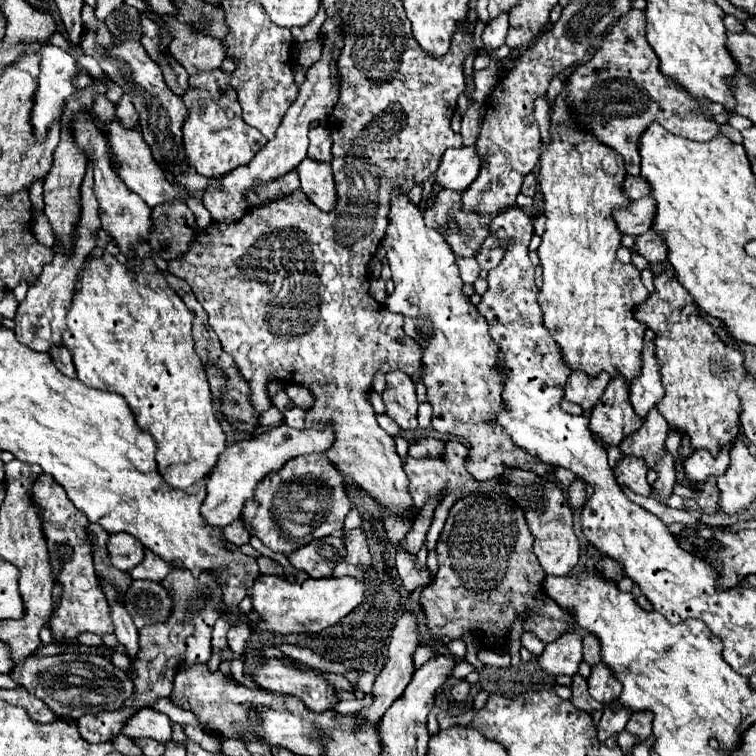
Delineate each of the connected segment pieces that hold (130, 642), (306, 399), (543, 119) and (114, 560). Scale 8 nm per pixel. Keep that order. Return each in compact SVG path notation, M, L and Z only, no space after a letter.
M100 580L100 584L102 584L102 588L104 588L104 592L106 592L106 598L108 598L108 602L110 602L110 612L112 612L112 622L114 622L114 634L116 634L118 642L126 648L128 656L134 658L134 656L138 656L138 652L140 652L138 628L134 626L134 622L132 622L132 618L128 616L126 608L116 600L116 592L112 590L112 586L106 584L106 582L102 582L102 580Z
M288 384L286 386L286 394L292 398L292 404L298 406L300 410L312 408L314 398L312 398L312 394L304 386L300 386L300 384Z
M540 96L540 100L536 100L534 118L536 118L538 126L540 126L542 144L550 144L550 136L546 136L546 130L550 130L550 112L548 112L548 104L546 104L546 98L544 96Z
M126 532L110 534L108 558L114 568L128 572L144 558L144 546L132 534L126 534Z

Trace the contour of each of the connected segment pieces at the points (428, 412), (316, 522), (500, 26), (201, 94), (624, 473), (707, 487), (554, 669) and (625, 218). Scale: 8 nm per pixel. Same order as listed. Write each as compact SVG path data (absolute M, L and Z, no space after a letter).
M422 402L420 410L418 410L418 426L420 428L428 428L430 426L430 418L432 418L432 404Z
M302 454L286 462L280 472L268 474L256 488L242 512L242 524L250 536L262 540L276 554L292 554L310 540L330 536L342 530L344 516L350 512L350 500L344 492L344 476L328 462L324 454Z
M502 14L494 20L488 22L484 34L482 34L482 42L484 42L484 50L492 52L496 48L500 48L506 40L506 32L508 32L508 14Z
M222 68L210 72L196 70L196 74L190 76L190 86L182 96L188 108L188 116L182 126L184 152L188 162L206 178L216 178L248 164L256 154L254 140L264 140L264 136L260 136L260 132L248 126L240 116L240 102L236 102L236 90L230 84L232 76L232 72Z
M624 456L614 468L618 484L630 488L634 494L640 496L650 496L650 484L646 482L646 472L648 466L644 464L644 460L634 456Z
M708 478L700 488L700 494L696 498L698 506L702 508L704 514L714 514L718 512L718 504L720 504L720 490L716 488L716 478Z
M576 632L562 634L554 644L548 644L538 658L538 664L548 676L574 676L582 662L582 638Z
M646 196L640 200L632 200L626 208L616 208L616 212L612 212L612 218L622 234L640 236L650 230L654 212L656 202L650 196Z

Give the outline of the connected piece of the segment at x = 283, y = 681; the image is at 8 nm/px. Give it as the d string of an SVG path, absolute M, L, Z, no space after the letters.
M266 658L264 666L254 670L252 678L264 690L292 694L304 700L304 704L308 704L312 712L324 712L324 708L334 708L334 704L338 702L334 696L334 688L322 676L314 672L290 670L274 658Z

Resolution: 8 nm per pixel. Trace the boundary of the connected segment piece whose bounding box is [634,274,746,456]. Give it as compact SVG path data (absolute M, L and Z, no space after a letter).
M672 274L654 278L656 290L636 308L636 320L656 332L654 346L660 364L660 378L666 390L658 402L658 412L668 420L670 430L690 438L692 450L708 450L712 456L724 444L730 444L740 432L740 396L738 386L744 382L742 354L726 346L700 316L696 302Z

